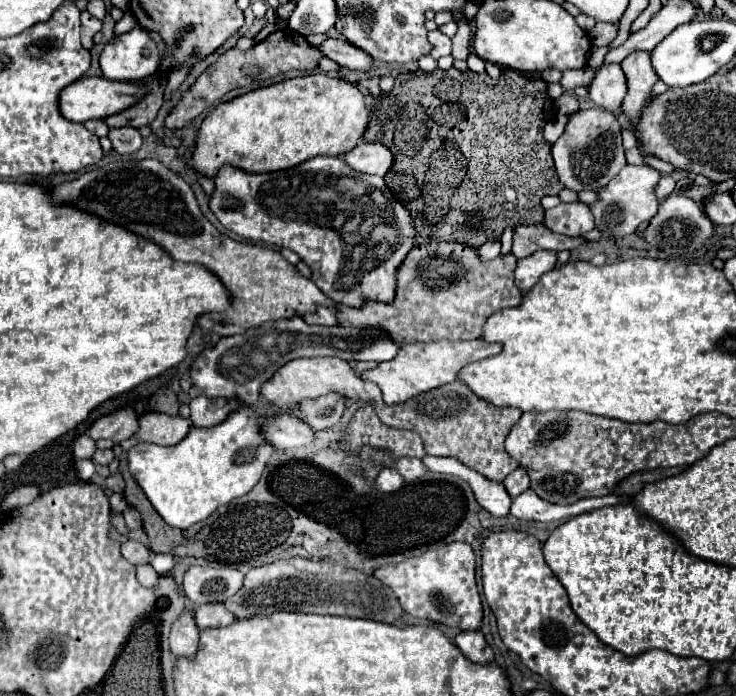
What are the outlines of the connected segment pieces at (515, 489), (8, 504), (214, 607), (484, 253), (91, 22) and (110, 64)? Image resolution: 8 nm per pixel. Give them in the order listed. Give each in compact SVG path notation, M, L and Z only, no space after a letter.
M517 468L515 472L511 472L505 480L503 480L507 492L511 498L517 498L521 492L525 492L529 488L529 476L523 468Z
M21 486L21 488L13 490L13 492L5 498L3 508L5 508L5 510L13 510L13 508L17 508L17 506L25 506L25 504L33 502L37 496L39 496L39 490L37 490L35 486Z
M199 604L195 608L195 620L197 626L203 630L209 626L229 626L235 616L223 604Z
M499 240L487 242L487 244L483 244L481 248L477 248L477 258L481 258L483 262L485 262L485 260L493 260L493 258L499 256L499 250L501 250L501 242L499 242Z
M81 12L81 44L85 48L93 46L93 36L101 30L101 20L93 18L89 12Z
M135 26L131 32L115 36L111 42L105 44L101 52L101 72L109 80L141 80L151 76L157 70L159 50L155 42L149 38L149 32L141 26Z

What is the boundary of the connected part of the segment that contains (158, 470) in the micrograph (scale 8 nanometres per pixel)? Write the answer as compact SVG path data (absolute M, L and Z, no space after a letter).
M271 404L259 408L239 408L223 424L213 428L193 428L175 446L157 446L139 442L127 450L129 472L141 486L159 516L175 528L187 530L191 524L205 520L221 504L247 494L259 480L273 446L259 434L259 418L275 412Z

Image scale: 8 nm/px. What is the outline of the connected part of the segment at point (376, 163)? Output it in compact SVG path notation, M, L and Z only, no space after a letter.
M359 142L343 158L353 170L357 170L361 174L385 176L387 170L393 166L391 150L377 142Z

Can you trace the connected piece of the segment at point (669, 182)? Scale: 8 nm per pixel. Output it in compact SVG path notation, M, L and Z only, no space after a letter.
M663 176L655 188L655 194L659 198L659 202L663 202L671 192L675 190L675 180L671 176Z

